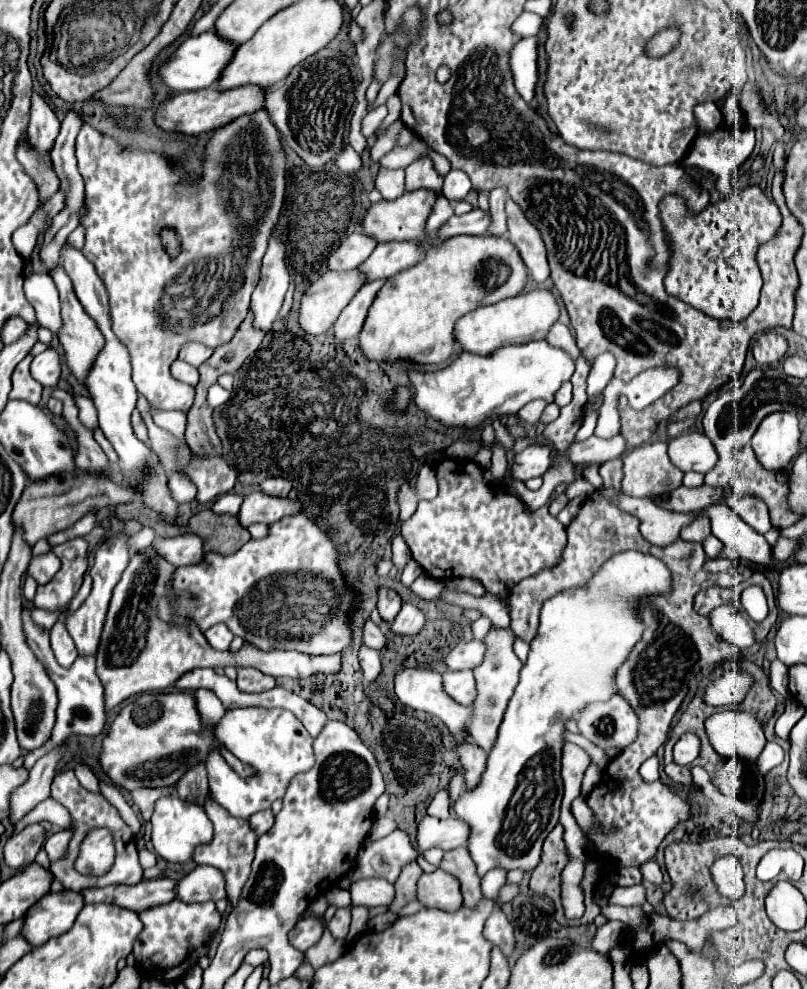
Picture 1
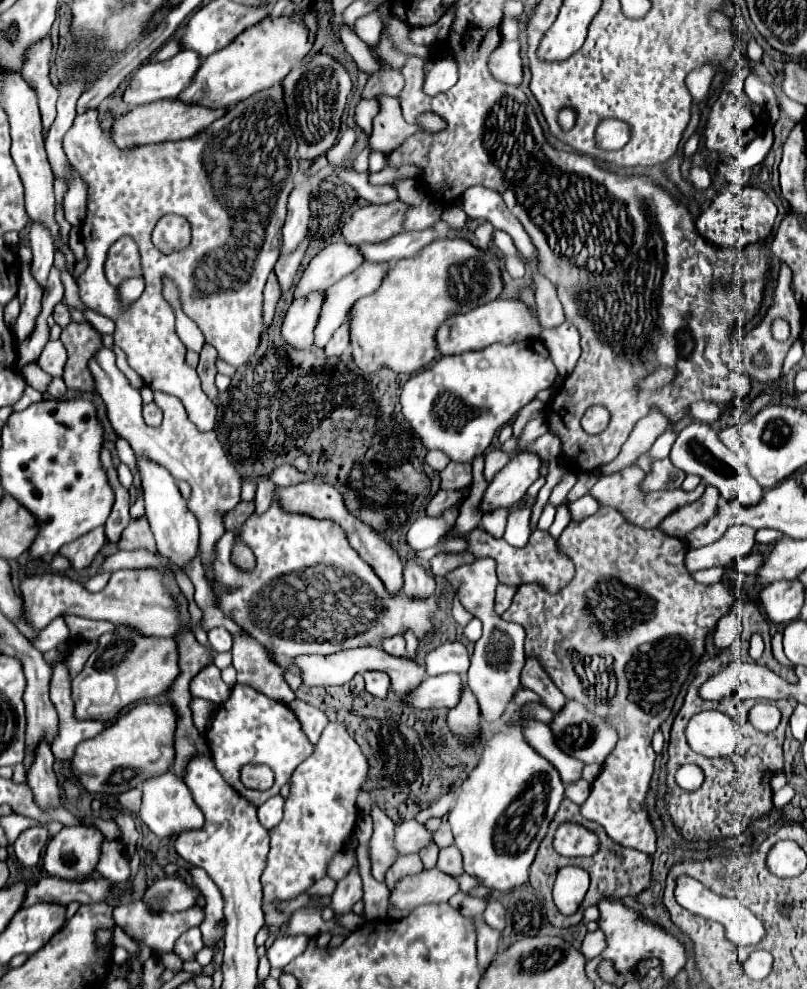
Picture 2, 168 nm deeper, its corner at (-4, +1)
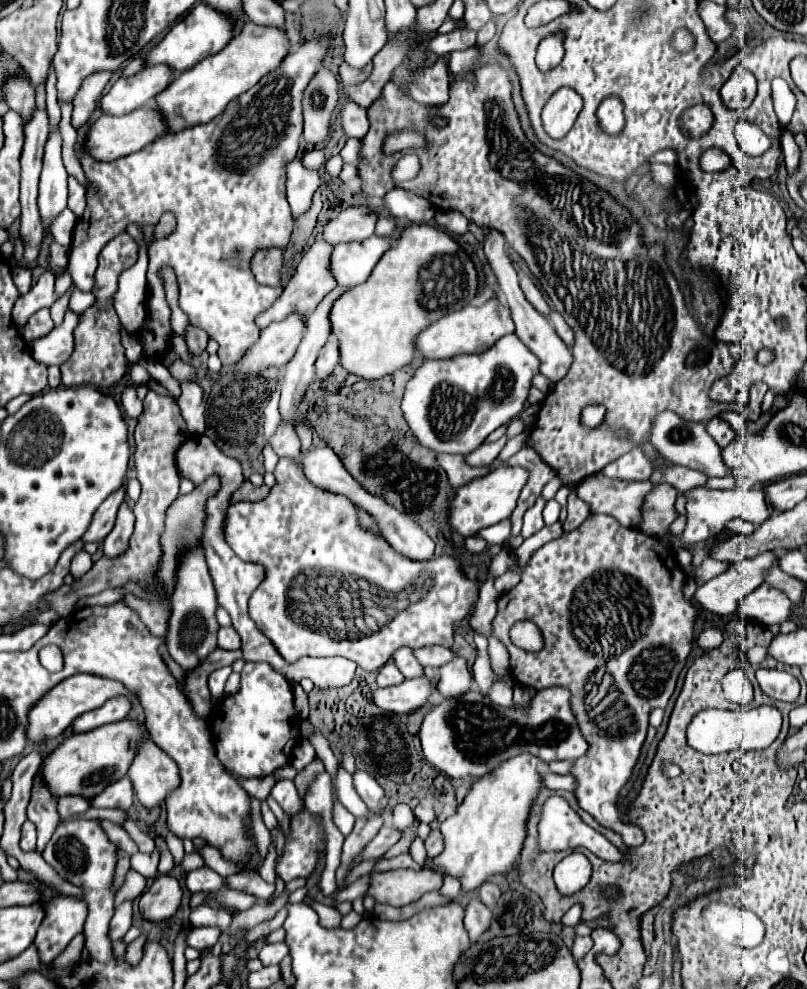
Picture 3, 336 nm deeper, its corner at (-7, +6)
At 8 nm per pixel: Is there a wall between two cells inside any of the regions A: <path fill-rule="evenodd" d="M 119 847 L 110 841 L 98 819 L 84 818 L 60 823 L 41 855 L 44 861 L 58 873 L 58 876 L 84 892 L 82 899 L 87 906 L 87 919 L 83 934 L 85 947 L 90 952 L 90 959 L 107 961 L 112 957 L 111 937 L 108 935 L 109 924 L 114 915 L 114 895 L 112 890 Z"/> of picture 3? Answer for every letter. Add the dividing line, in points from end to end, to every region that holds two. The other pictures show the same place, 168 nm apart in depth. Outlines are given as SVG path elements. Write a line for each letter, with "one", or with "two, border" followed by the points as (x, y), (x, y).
A: one

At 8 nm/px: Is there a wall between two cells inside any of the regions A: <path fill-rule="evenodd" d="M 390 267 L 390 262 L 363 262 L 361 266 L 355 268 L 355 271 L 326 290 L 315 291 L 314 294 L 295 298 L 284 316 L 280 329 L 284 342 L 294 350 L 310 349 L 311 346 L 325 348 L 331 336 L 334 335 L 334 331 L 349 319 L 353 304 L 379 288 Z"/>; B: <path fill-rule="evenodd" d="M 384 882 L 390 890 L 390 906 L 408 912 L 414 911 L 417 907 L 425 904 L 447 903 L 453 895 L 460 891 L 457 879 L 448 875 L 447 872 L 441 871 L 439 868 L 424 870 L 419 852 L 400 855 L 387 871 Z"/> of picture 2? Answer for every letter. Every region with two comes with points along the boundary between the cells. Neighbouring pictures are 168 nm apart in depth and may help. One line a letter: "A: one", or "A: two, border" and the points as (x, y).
A: two, border (326, 290), (322, 305), (319, 308), (318, 319), (314, 326), (314, 345)
B: two, border (423, 870), (417, 874), (404, 876), (390, 890)

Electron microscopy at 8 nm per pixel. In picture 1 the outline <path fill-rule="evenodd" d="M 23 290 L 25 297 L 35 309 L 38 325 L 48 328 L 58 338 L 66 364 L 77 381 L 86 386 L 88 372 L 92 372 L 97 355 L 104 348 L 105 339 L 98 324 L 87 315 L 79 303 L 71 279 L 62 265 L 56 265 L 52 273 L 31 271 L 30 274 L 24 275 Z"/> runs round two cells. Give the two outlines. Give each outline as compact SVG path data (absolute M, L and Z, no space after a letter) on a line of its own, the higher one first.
M61 264L56 265L53 272L50 273L53 277L55 287L59 293L60 312L62 318L62 325L59 332L55 335L60 346L63 349L62 357L66 359L66 364L71 370L74 377L83 386L86 386L86 379L88 372L92 372L93 366L97 359L97 355L101 352L105 345L105 339L100 332L98 324L95 320L91 319L91 316L87 315L87 312L83 309L82 304L79 303L77 295L75 295L72 287L71 279L62 268Z
M33 272L24 275L24 295L35 309L38 325L51 330L53 335L62 325L59 293L53 277L47 272Z

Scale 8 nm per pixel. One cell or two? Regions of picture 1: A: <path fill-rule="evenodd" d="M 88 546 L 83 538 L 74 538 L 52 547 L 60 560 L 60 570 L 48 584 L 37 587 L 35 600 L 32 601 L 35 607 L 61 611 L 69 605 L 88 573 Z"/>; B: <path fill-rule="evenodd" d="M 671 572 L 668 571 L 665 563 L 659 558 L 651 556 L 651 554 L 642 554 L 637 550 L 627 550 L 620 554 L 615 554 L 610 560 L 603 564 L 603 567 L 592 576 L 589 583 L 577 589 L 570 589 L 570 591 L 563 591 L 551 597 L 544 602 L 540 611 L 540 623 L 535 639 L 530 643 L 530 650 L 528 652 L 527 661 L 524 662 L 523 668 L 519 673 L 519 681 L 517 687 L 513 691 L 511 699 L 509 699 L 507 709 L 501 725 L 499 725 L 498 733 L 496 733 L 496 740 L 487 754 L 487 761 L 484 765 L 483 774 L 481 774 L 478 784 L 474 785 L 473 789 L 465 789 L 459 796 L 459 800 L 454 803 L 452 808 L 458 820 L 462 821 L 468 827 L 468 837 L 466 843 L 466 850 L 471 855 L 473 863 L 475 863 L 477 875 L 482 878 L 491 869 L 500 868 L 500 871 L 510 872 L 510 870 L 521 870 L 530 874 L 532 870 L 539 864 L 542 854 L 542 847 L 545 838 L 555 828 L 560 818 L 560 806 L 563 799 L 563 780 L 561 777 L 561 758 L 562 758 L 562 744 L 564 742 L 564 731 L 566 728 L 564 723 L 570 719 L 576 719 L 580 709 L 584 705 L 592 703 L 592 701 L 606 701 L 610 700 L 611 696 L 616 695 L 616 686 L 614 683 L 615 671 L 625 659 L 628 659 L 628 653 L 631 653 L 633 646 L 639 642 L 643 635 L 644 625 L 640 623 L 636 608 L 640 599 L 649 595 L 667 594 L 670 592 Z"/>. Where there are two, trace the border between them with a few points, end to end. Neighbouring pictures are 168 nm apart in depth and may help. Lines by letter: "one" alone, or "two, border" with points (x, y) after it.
A: one
B: one

